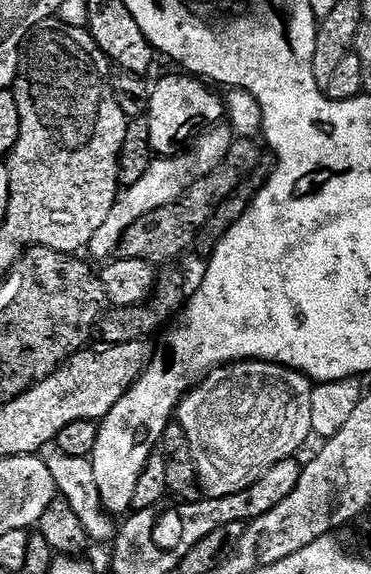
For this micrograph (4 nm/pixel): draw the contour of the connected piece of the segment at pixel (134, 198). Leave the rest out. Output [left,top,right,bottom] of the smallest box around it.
[87,124,235,260]

